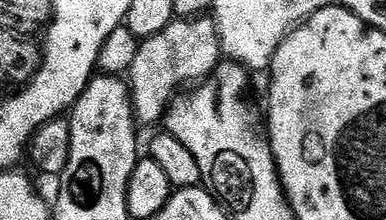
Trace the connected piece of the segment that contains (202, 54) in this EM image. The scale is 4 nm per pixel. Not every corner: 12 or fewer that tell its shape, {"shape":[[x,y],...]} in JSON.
{"shape":[[211,17],[174,18],[129,72],[140,124],[223,58]]}

